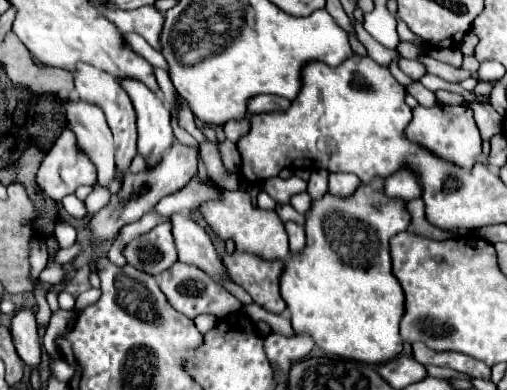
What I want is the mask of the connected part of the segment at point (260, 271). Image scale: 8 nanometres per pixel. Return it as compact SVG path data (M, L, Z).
M234 252L232 256L224 256L224 266L228 268L230 278L242 286L258 306L274 314L286 310L286 302L278 292L278 276L282 272L280 260L264 262L252 254Z

